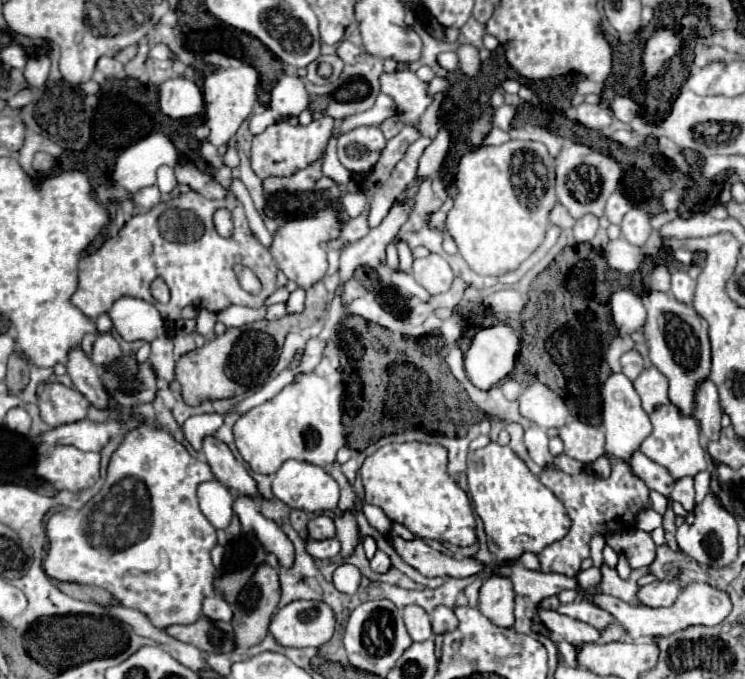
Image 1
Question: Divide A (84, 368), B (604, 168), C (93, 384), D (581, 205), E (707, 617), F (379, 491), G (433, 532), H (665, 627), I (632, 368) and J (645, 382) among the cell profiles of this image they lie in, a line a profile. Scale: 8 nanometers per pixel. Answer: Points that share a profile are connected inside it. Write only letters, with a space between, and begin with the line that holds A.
A C
B D
E H
F G
I
J

